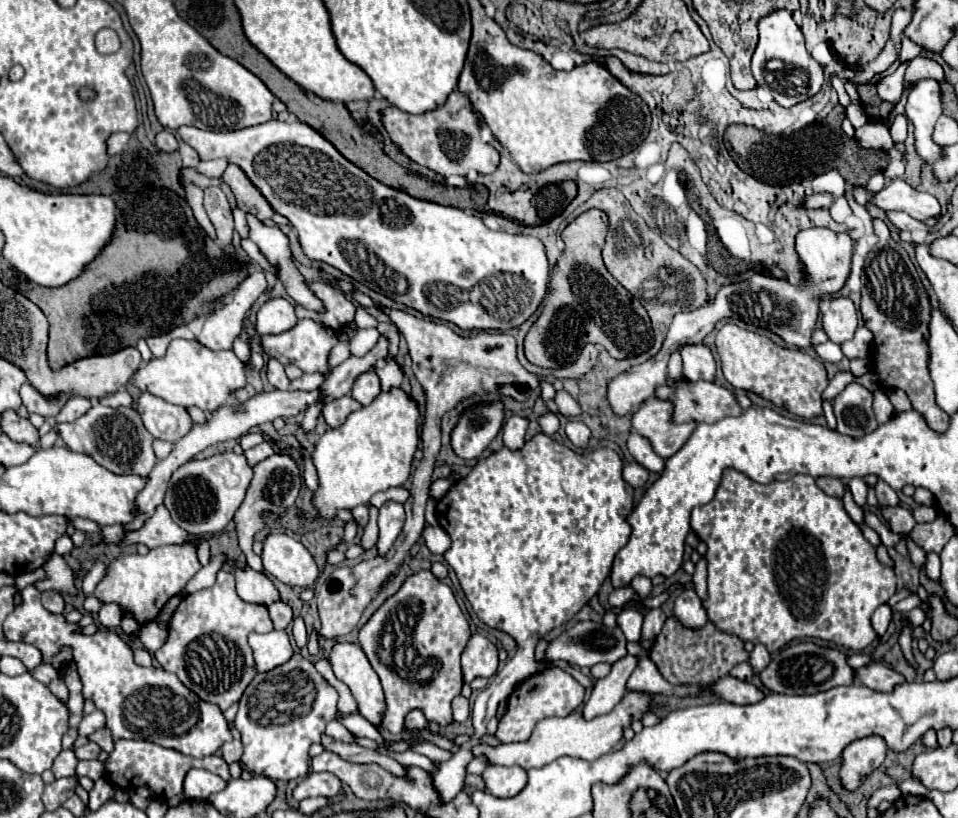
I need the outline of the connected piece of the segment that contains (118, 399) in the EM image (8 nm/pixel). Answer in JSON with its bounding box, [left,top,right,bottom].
[99,390,133,408]

